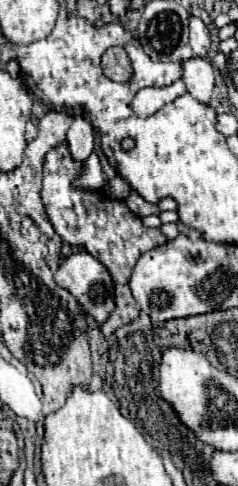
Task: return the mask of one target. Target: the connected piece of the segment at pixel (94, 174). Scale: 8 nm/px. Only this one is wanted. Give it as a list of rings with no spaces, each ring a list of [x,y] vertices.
[[[96,150],[90,154],[90,158],[84,164],[84,170],[80,174],[80,178],[76,180],[78,188],[86,188],[86,190],[100,190],[104,186],[104,176],[102,176],[102,168],[100,168],[100,158],[96,154]]]

